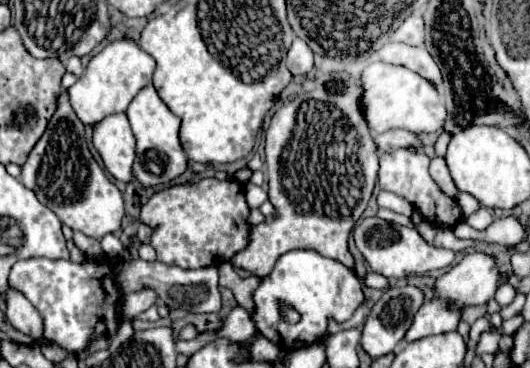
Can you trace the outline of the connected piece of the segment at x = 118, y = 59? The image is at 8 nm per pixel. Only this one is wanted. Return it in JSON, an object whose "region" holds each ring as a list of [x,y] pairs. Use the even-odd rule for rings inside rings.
{"region":[[[132,38],[114,40],[108,46],[104,46],[102,52],[92,56],[84,74],[78,78],[74,86],[68,88],[70,104],[84,124],[94,126],[96,120],[102,120],[112,112],[126,112],[136,92],[152,82],[152,74],[154,58],[148,52],[144,52]]]}

